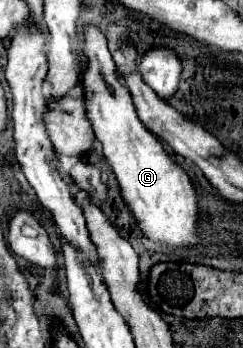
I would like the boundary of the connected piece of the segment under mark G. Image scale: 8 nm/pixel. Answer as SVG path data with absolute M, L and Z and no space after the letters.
M95 25L83 27L83 57L85 69L81 73L81 85L85 91L85 109L91 121L95 139L103 147L103 155L113 167L113 173L121 185L121 195L131 207L143 233L171 247L199 245L195 233L197 221L197 195L187 173L163 151L157 137L137 119L131 93L121 83L113 59L107 49L107 39Z

